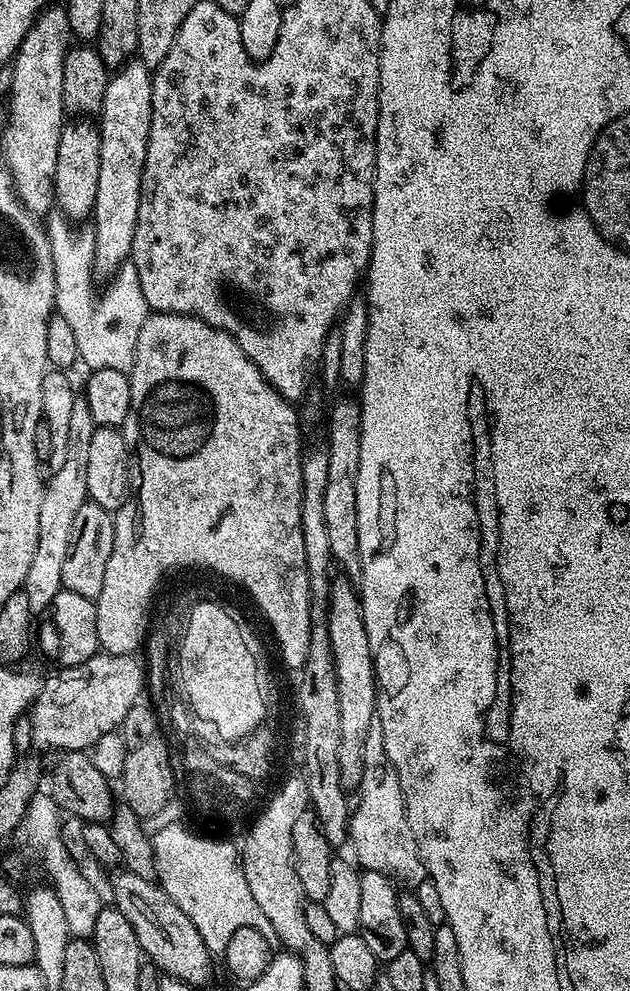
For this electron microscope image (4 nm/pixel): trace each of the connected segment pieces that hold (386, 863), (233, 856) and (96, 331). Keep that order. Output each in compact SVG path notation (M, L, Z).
M377 719L370 722L370 730L366 733L366 747L362 750L362 782L358 795L360 805L357 808L355 805L348 822L350 848L356 851L355 863L361 869L380 872L401 885L404 883L404 886L422 883L428 871L420 856L414 830L410 830L400 779L390 758L386 758L382 726Z
M181 822L163 827L154 834L152 845L155 850L157 881L176 906L182 906L182 914L194 922L202 942L206 942L213 954L223 954L231 935L240 927L253 927L267 938L275 937L274 926L258 910L250 886L246 886L246 874L240 865L240 852L224 840L211 840L199 836Z
M59 210L47 213L46 227L48 229L48 241L50 242L50 254L54 262L54 282L56 283L56 307L55 311L74 330L74 338L78 341L78 354L83 363L88 363L89 369L101 368L102 370L122 370L128 372L136 357L138 346L138 334L142 330L145 320L150 315L150 309L146 298L142 294L142 286L138 282L138 270L130 262L120 265L119 272L111 277L108 289L96 300L96 288L92 285L94 277L94 234L91 227L73 225Z

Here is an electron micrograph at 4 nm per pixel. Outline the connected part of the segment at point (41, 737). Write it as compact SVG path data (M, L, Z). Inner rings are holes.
M101 651L86 662L73 668L60 668L57 676L52 676L41 683L40 692L30 709L30 719L34 726L33 745L39 748L57 748L57 753L70 751L85 751L91 749L102 734L117 731L126 718L126 710L134 706L141 699L146 688L146 672L141 661L135 655L112 656L109 652Z

